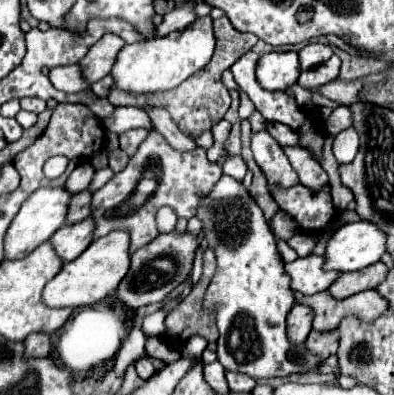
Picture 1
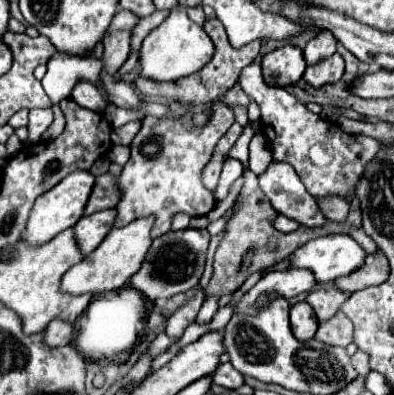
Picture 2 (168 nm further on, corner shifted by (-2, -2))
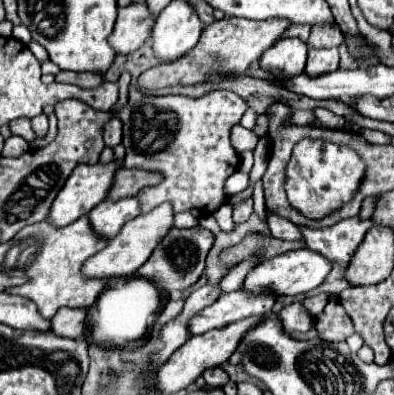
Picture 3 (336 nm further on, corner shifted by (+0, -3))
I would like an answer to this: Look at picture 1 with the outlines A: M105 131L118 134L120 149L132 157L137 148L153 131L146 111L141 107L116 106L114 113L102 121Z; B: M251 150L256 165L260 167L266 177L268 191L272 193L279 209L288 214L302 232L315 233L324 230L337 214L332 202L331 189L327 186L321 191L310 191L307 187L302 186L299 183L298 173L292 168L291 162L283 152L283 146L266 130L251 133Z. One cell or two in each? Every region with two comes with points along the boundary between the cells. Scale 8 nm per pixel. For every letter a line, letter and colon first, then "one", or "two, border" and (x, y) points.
A: two, border (149, 130), (145, 127), (136, 127), (124, 130), (118, 135)
B: two, border (298, 183), (286, 188), (278, 186), (272, 193)

